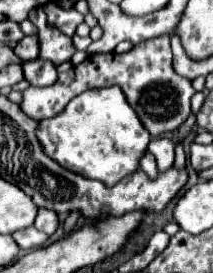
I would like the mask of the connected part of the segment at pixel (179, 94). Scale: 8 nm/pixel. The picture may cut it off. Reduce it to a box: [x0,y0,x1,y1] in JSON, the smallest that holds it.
[19,35,195,137]

